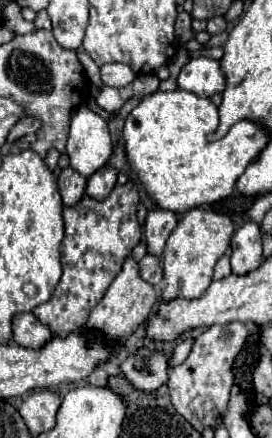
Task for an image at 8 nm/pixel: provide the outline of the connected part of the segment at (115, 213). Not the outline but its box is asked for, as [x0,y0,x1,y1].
[33,181,141,337]

